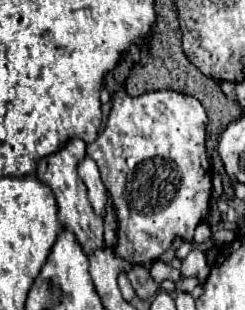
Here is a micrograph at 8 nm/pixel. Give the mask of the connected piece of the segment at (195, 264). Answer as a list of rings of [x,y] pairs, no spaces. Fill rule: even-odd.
[[[194,248],[184,260],[182,260],[182,266],[180,266],[180,272],[182,276],[194,276],[198,280],[206,280],[208,278],[208,272],[210,272],[210,266],[206,264],[206,256],[202,250]]]

